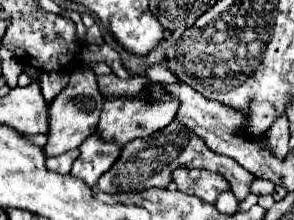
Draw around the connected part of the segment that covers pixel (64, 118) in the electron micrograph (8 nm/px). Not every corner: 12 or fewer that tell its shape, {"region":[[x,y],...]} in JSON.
{"region":[[75,69],[49,105],[47,157],[97,131],[105,97]]}

